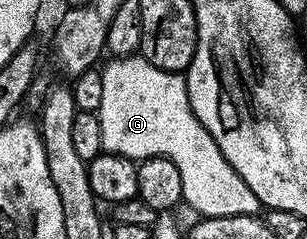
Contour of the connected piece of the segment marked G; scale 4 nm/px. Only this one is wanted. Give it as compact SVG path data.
M133 55L131 57L112 57L105 69L99 70L102 79L102 103L98 116L102 123L102 147L106 153L117 153L128 157L137 163L147 157L165 157L178 167L178 175L182 175L183 204L189 205L201 218L205 217L246 217L261 212L260 200L246 187L246 183L226 163L218 143L198 123L194 111L190 107L188 98L188 83L184 73L171 73L162 71L162 67L154 67L144 57Z

